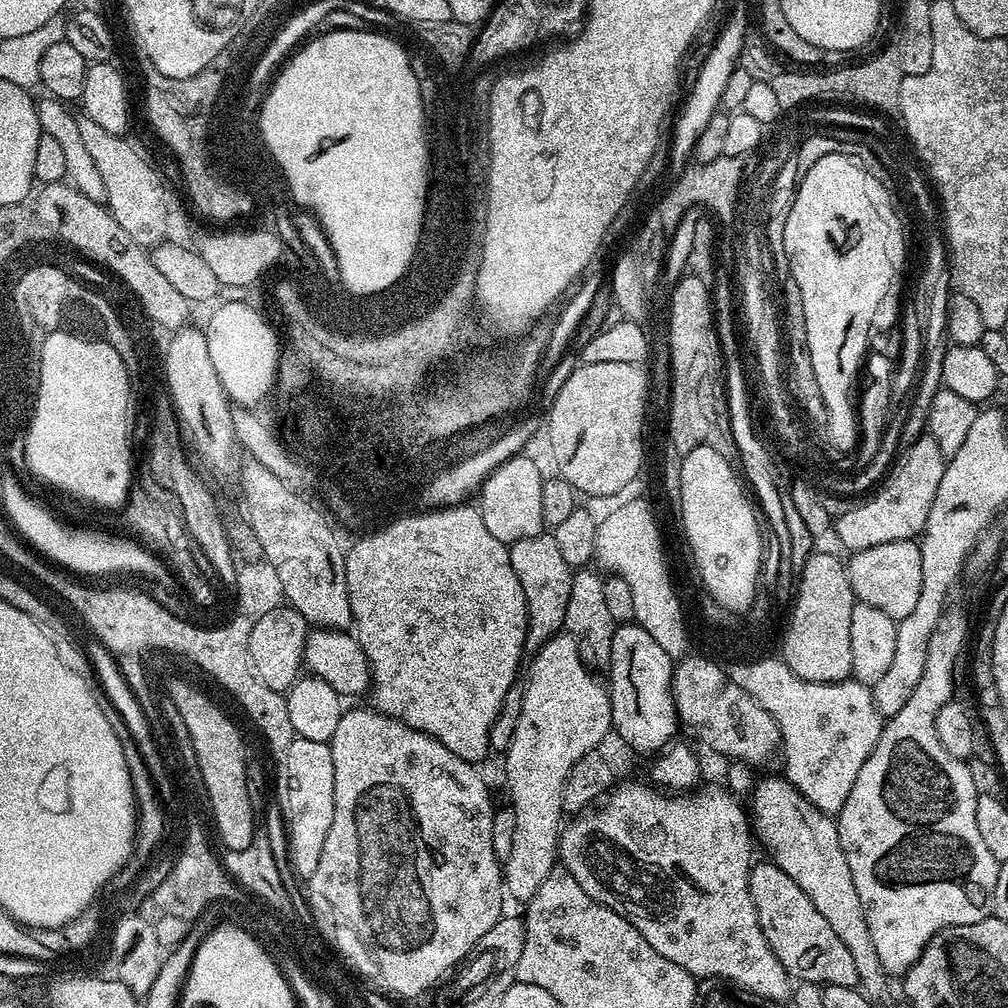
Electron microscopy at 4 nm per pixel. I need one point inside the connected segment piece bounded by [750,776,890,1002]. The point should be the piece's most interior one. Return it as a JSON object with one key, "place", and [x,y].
{"place":[803,841]}

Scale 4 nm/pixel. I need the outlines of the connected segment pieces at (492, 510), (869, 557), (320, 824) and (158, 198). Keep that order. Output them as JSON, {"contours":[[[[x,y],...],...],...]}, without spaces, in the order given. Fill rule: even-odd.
{"contours":[[[[528,454],[510,457],[486,477],[478,491],[478,507],[482,522],[486,522],[486,530],[490,530],[490,534],[494,534],[498,542],[511,546],[514,542],[522,542],[522,538],[534,538],[545,531],[546,525],[542,518],[542,486],[545,479],[545,473],[540,473],[539,466],[528,457]]],[[[916,540],[870,546],[870,550],[851,553],[850,559],[846,564],[848,577],[852,593],[859,603],[878,606],[878,610],[890,614],[890,618],[897,622],[910,614],[922,590],[922,554]]],[[[297,736],[290,742],[286,754],[282,754],[276,763],[276,800],[280,803],[280,812],[284,815],[284,824],[288,827],[288,860],[298,875],[310,878],[318,870],[318,858],[322,858],[322,842],[330,834],[334,822],[334,754],[329,742],[314,742],[310,738]]],[[[81,115],[78,119],[78,131],[82,133],[82,142],[86,146],[90,158],[94,158],[94,166],[98,166],[98,174],[102,177],[102,186],[106,186],[106,207],[112,213],[114,222],[134,238],[145,250],[151,250],[165,242],[167,237],[167,218],[170,213],[168,192],[164,189],[164,180],[148,165],[148,160],[124,136],[110,134],[110,130],[102,130],[98,122],[90,117]]]]}

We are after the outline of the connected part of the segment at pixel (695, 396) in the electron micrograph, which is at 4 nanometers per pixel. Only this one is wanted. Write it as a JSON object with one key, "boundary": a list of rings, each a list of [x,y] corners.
{"boundary":[[[684,274],[676,281],[672,292],[672,305],[668,308],[668,352],[672,355],[670,372],[676,375],[675,408],[672,413],[672,432],[676,445],[681,449],[694,450],[698,446],[716,448],[718,454],[730,462],[730,470],[743,473],[743,462],[731,433],[731,414],[728,413],[728,394],[725,384],[724,349],[716,333],[714,319],[714,292],[700,276]]]}

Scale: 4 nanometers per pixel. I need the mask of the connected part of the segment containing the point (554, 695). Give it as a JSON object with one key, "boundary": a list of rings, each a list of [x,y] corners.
{"boundary":[[[567,634],[552,636],[535,649],[536,657],[528,668],[528,681],[522,684],[524,697],[518,714],[518,726],[514,726],[514,738],[503,753],[504,776],[508,779],[508,796],[512,799],[512,845],[508,848],[508,860],[502,864],[502,884],[507,895],[520,902],[534,898],[538,886],[558,864],[558,845],[562,831],[562,786],[578,758],[587,752],[595,752],[607,738],[612,726],[612,698],[605,681],[584,663],[576,637]]]}

